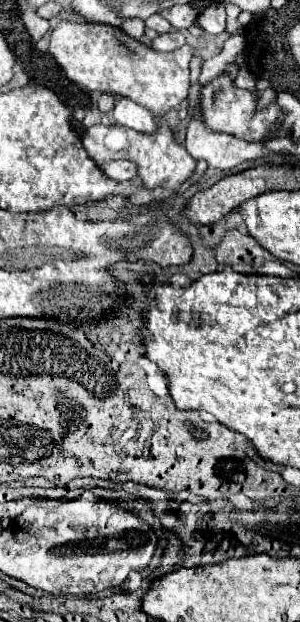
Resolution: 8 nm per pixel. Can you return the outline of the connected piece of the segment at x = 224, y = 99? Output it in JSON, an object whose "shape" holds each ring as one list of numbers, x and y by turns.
{"shape":[[221,75,217,81,213,81,213,89,205,91,205,97,201,99,203,117,211,129,231,133,231,135,247,139,247,141,263,141,263,137,271,131,273,123,279,117,279,105,273,103,271,107,267,107,259,113,255,111,255,105,257,105,257,97,251,91,237,89,229,75]]}

